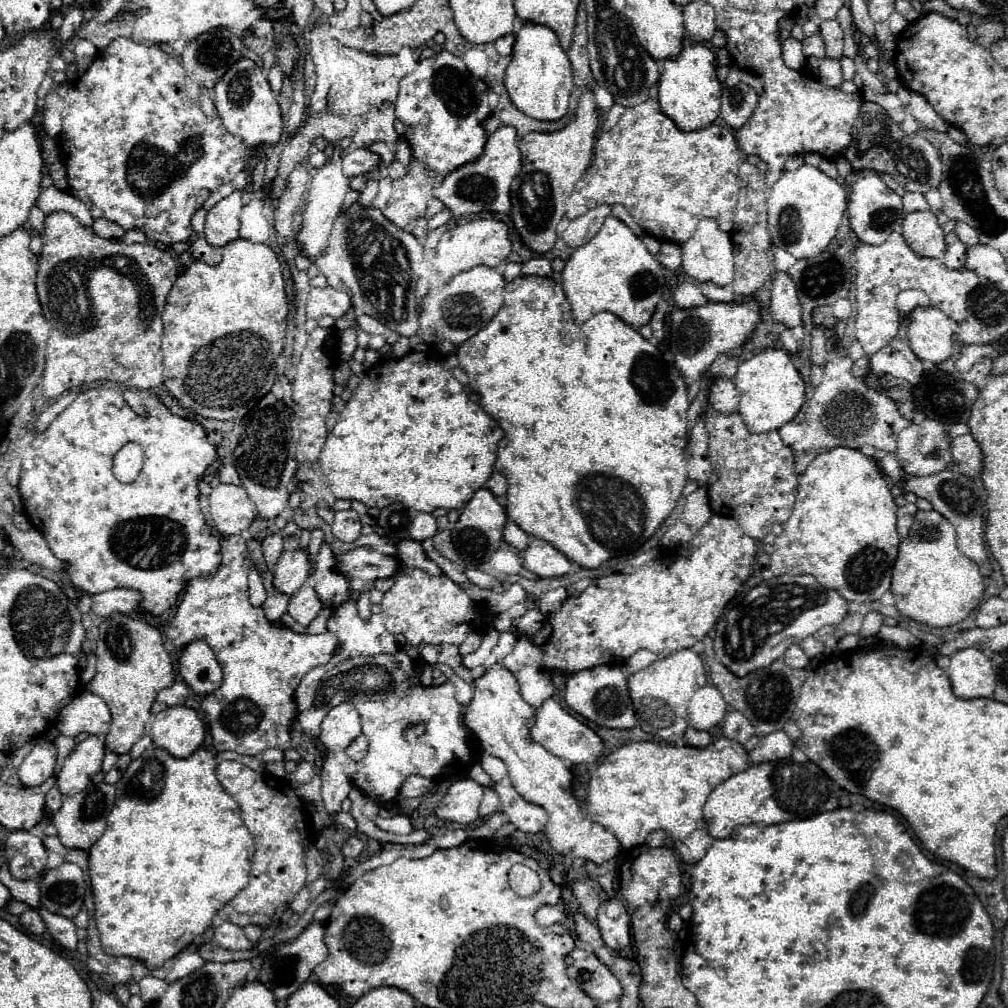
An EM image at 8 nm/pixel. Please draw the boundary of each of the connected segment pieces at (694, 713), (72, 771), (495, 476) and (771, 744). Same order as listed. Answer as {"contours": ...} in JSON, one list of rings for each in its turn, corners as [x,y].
{"contours":[[[[704,685],[702,689],[698,689],[688,703],[688,725],[698,731],[708,731],[710,727],[718,725],[724,719],[724,715],[724,697],[712,685]]],[[[90,735],[88,739],[80,741],[76,749],[64,759],[62,771],[58,773],[58,789],[62,795],[74,795],[90,783],[90,779],[100,771],[102,757],[104,757],[104,743]]],[[[494,471],[494,473],[490,475],[490,479],[486,481],[484,487],[490,489],[494,495],[504,495],[504,493],[506,493],[506,487],[508,487],[508,481],[506,481],[504,475],[500,475],[498,471]]],[[[784,731],[770,733],[758,741],[758,745],[750,751],[750,763],[760,761],[772,761],[772,759],[784,759],[792,753],[792,739]]]]}

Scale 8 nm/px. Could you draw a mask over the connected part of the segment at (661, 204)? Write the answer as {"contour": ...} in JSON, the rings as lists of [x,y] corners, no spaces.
{"contour":[[[646,99],[636,107],[628,107],[614,129],[602,133],[596,139],[596,155],[590,169],[582,175],[576,183],[572,195],[566,201],[566,217],[576,219],[586,211],[608,203],[616,205],[622,203],[634,221],[646,229],[648,235],[656,237],[658,241],[670,241],[676,245],[684,245],[700,219],[712,217],[722,231],[730,231],[734,227],[732,215],[738,203],[740,179],[738,179],[738,165],[744,153],[736,143],[734,131],[726,125],[712,123],[698,131],[682,131],[678,125],[666,117],[654,99]]]}

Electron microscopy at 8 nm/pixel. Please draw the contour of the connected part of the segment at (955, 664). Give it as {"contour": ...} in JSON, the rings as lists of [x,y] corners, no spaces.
{"contour":[[[974,647],[954,653],[946,675],[952,681],[954,695],[962,699],[992,697],[996,687],[990,659]]]}

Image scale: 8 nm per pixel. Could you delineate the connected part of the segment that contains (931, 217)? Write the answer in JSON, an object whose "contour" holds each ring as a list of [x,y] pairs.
{"contour":[[[932,211],[906,213],[902,237],[908,247],[922,257],[940,259],[944,255],[944,231],[936,223],[936,215]]]}

